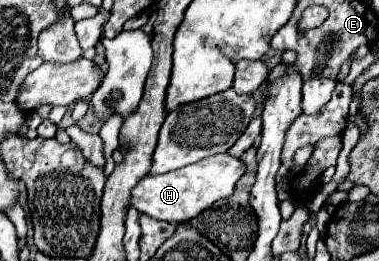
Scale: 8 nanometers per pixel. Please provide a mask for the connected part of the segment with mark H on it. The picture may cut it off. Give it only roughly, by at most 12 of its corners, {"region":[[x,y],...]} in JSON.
{"region":[[230,153],[146,175],[132,205],[170,223],[234,193],[246,165]]}

